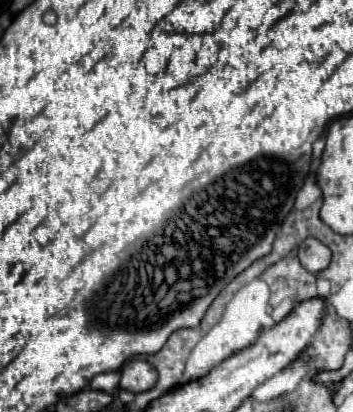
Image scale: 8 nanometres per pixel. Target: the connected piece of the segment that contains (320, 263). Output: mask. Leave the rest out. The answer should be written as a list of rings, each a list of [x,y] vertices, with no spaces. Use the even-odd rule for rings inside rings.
[[[307,237],[299,245],[299,261],[309,273],[319,273],[329,265],[331,251],[321,241],[317,241],[313,237]]]

